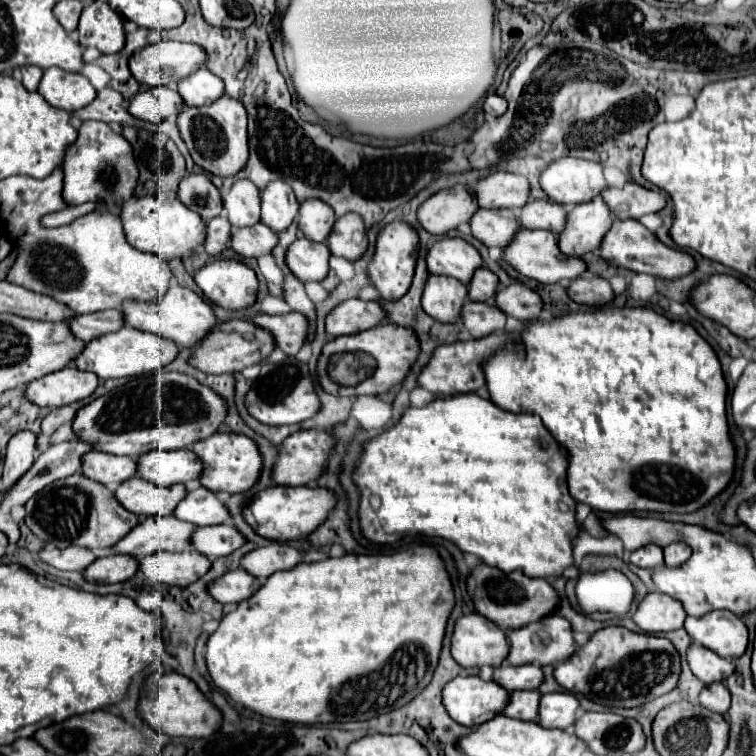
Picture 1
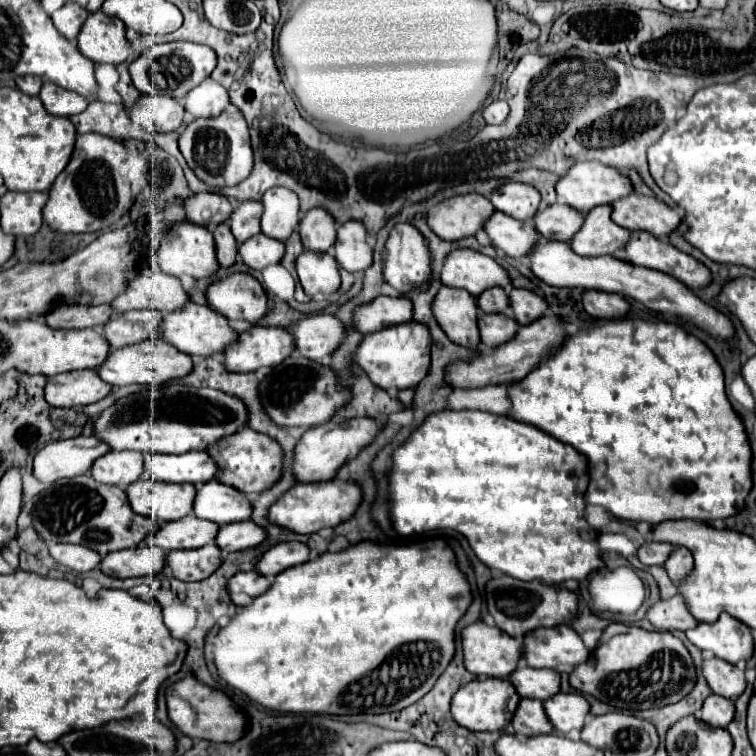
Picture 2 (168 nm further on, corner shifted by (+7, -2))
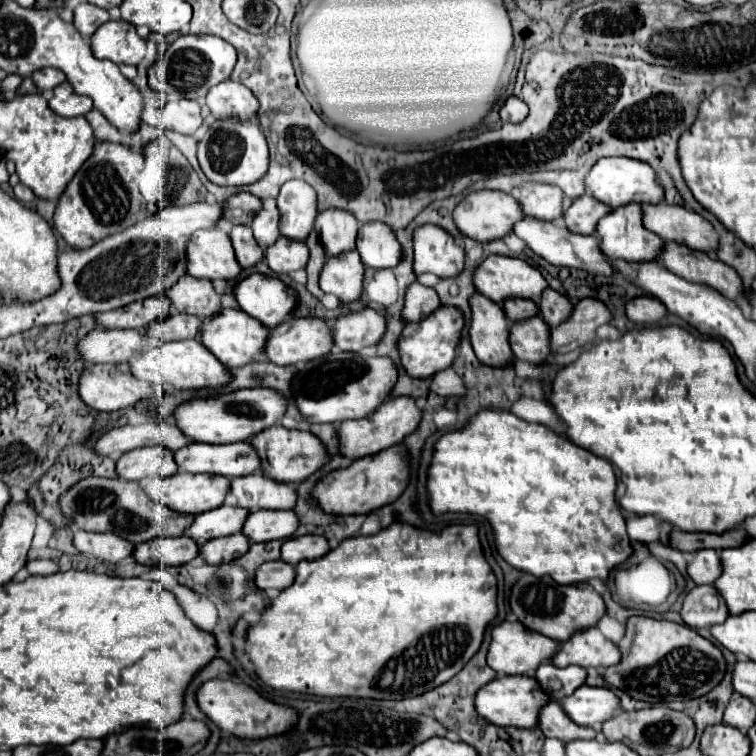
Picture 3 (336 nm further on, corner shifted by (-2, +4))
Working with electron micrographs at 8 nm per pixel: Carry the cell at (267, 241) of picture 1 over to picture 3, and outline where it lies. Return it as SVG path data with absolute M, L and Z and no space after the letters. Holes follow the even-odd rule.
M280 237L274 245L268 245L264 249L264 259L272 271L288 273L306 265L308 247L302 241L290 241L288 237Z

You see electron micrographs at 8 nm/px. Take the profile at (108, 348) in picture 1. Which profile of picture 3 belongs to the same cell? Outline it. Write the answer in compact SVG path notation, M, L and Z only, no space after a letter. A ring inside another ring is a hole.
M196 339L186 341L168 341L158 347L150 347L138 357L128 361L128 369L134 377L150 383L170 383L174 389L200 389L200 387L220 387L230 381L226 367Z

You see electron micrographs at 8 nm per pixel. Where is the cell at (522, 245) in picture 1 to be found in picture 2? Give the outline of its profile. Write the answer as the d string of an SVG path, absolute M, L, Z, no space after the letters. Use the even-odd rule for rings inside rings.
M541 239L537 243L537 247L529 253L529 261L531 261L533 273L547 285L583 287L583 289L597 289L597 291L605 291L605 293L617 293L623 297L631 297L631 299L643 303L647 309L677 315L685 321L691 321L699 329L705 329L707 333L711 333L727 343L735 341L733 321L727 315L723 315L721 311L707 305L703 299L699 299L687 285L683 285L673 275L667 275L667 273L661 273L655 269L647 269L647 267L639 267L639 265L633 265L633 263L627 263L627 261L621 261L615 257L595 257L595 259L581 257L581 255L575 255L575 251L571 247L567 247L567 243L557 243L557 241L547 241L547 239Z

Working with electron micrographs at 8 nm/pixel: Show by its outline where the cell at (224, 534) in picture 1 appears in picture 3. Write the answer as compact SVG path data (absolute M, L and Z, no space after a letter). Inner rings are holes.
M254 511L246 517L242 533L252 543L266 543L290 537L296 527L298 519L292 511Z

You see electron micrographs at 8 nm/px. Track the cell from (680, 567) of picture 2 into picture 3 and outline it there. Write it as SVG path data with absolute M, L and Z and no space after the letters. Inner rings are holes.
M716 549L696 551L686 567L696 585L712 585L720 577L720 553Z

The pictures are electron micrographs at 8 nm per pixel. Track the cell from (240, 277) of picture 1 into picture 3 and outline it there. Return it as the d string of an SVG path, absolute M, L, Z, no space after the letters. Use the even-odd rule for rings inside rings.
M252 273L238 281L232 293L238 301L238 307L266 327L280 325L296 305L292 287L262 273Z

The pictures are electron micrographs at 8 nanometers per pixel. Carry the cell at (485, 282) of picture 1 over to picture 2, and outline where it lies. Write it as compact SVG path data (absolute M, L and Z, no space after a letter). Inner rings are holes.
M493 287L477 297L479 309L483 313L509 313L509 297L503 289Z

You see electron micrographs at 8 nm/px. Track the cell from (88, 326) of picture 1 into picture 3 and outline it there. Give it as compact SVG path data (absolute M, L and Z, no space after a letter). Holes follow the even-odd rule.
M170 311L168 321L154 321L144 329L144 335L156 341L178 341L188 337L198 337L200 319L194 315L182 315L178 311Z

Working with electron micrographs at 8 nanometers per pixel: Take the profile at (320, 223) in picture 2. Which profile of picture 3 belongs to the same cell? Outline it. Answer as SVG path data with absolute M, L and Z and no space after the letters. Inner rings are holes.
M342 209L320 211L314 221L314 229L320 237L326 257L354 249L358 221L348 211L342 211Z

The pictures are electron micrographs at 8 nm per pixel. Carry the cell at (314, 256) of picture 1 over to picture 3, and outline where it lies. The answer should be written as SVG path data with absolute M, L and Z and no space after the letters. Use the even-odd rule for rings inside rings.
M346 251L336 257L328 257L320 271L320 289L336 295L342 303L356 301L362 293L364 265L356 251Z

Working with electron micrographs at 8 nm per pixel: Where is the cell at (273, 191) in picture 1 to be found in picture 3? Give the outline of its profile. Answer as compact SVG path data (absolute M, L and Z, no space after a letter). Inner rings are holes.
M286 181L278 195L280 209L280 233L288 239L304 241L314 227L316 217L316 193L306 181Z

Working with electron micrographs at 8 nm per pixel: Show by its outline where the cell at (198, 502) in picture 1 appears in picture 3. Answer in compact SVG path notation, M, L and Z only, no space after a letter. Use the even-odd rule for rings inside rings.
M250 473L230 481L228 501L248 511L292 509L296 501L296 491L290 485L270 481L260 473Z

